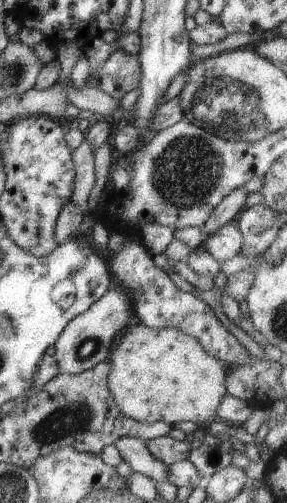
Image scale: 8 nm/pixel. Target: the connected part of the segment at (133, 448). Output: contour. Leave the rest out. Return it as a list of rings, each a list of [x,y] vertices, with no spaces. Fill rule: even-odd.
[[[123,436],[117,439],[114,444],[122,459],[131,466],[133,472],[142,473],[153,481],[166,480],[168,464],[151,455],[143,438]]]

